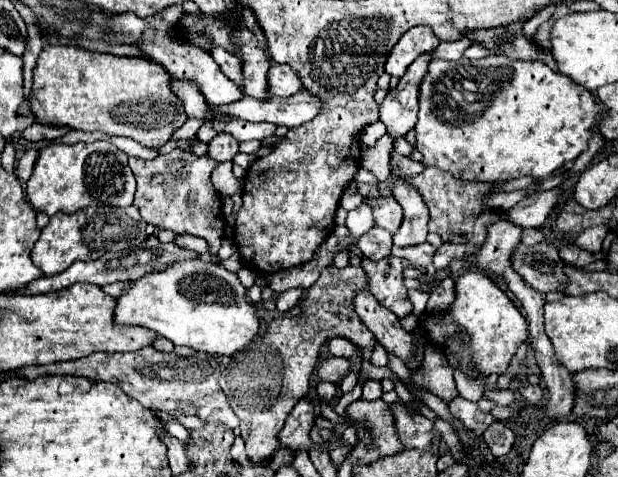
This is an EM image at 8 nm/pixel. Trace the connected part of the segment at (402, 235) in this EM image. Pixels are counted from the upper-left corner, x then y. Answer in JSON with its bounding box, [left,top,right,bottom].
[393,176,429,246]

